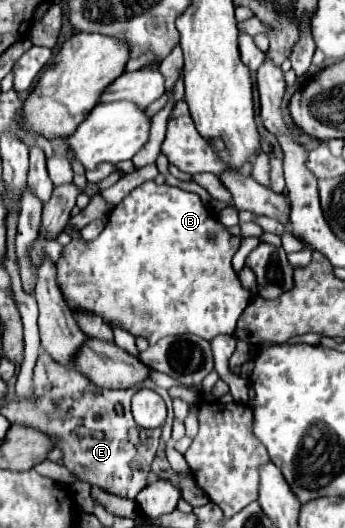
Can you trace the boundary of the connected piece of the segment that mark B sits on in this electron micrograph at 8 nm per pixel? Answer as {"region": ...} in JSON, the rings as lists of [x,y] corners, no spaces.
{"region":[[[146,181],[142,185],[138,185],[136,189],[132,189],[124,199],[122,203],[118,203],[112,213],[110,213],[110,219],[106,223],[106,231],[102,231],[94,241],[90,243],[84,243],[84,241],[78,241],[78,239],[72,239],[64,249],[62,249],[62,255],[58,259],[58,277],[56,277],[56,283],[64,295],[64,301],[70,309],[76,309],[76,311],[84,311],[84,313],[92,313],[92,315],[98,315],[104,319],[104,323],[108,323],[110,327],[122,327],[126,329],[128,333],[132,333],[134,337],[144,337],[148,339],[150,345],[154,345],[160,337],[166,337],[166,335],[184,335],[184,333],[194,333],[202,339],[208,339],[212,341],[214,337],[218,335],[232,335],[234,329],[236,329],[236,321],[238,317],[242,315],[242,311],[246,309],[246,305],[250,303],[252,299],[252,293],[250,289],[246,289],[240,279],[238,279],[238,273],[234,271],[232,267],[232,257],[234,253],[238,251],[240,247],[240,239],[230,235],[228,229],[214,217],[214,213],[200,201],[200,197],[196,193],[190,193],[190,191],[184,191],[180,187],[170,187],[170,185],[158,185],[154,181]]]}

